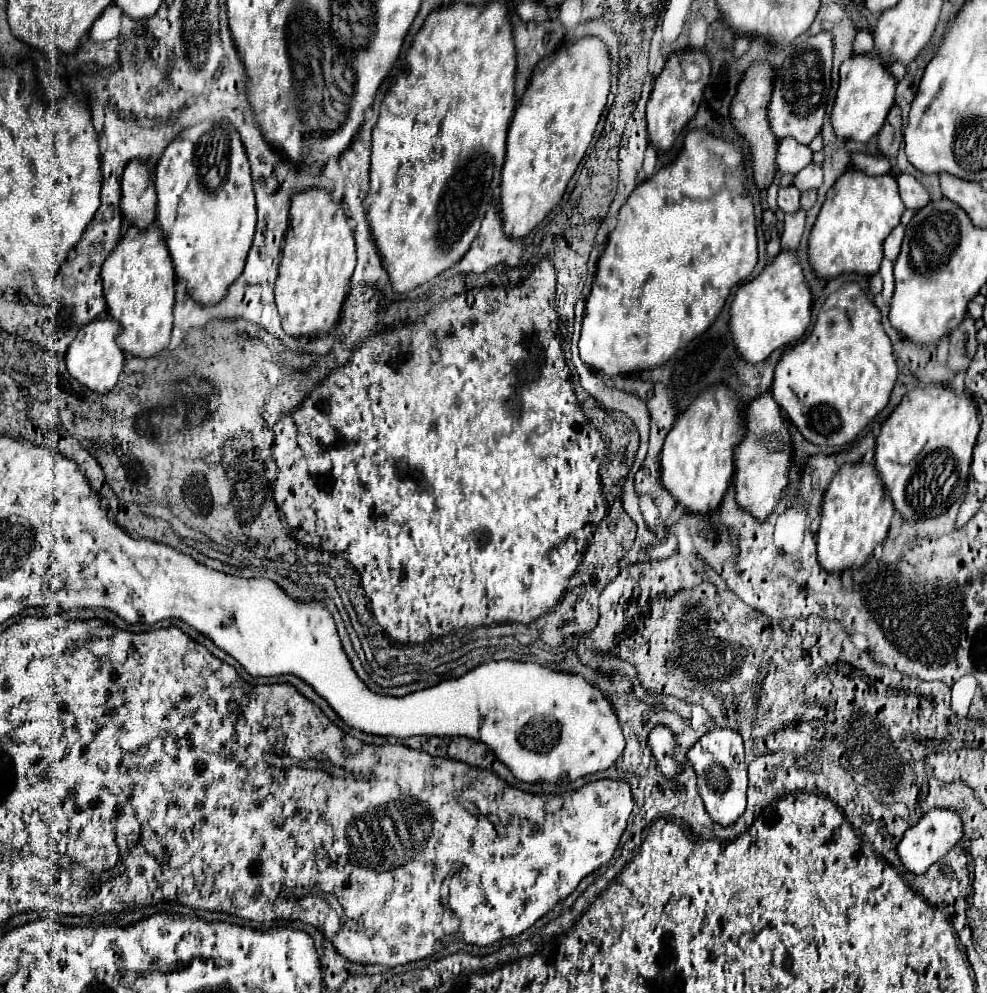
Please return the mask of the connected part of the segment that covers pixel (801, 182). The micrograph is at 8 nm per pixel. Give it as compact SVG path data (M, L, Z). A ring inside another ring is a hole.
M809 164L793 180L793 186L797 186L801 192L803 190L817 190L821 184L823 184L823 170L819 164Z

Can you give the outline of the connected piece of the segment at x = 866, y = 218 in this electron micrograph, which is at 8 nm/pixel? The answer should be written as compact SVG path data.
M845 170L827 192L809 236L809 260L815 274L823 280L831 280L845 272L875 274L883 260L883 242L899 224L903 212L905 206L897 190L897 180L891 174L867 178L861 170Z

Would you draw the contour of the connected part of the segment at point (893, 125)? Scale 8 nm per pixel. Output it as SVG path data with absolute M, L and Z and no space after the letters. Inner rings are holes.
M893 106L879 132L879 150L885 156L897 156L899 146L901 146L901 110L899 106Z

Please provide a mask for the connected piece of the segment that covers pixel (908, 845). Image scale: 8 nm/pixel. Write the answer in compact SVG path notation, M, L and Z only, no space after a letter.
M931 810L919 818L915 826L911 826L901 842L897 844L897 854L901 864L913 872L913 874L923 874L933 862L937 862L941 856L945 856L961 838L961 818L955 810Z

